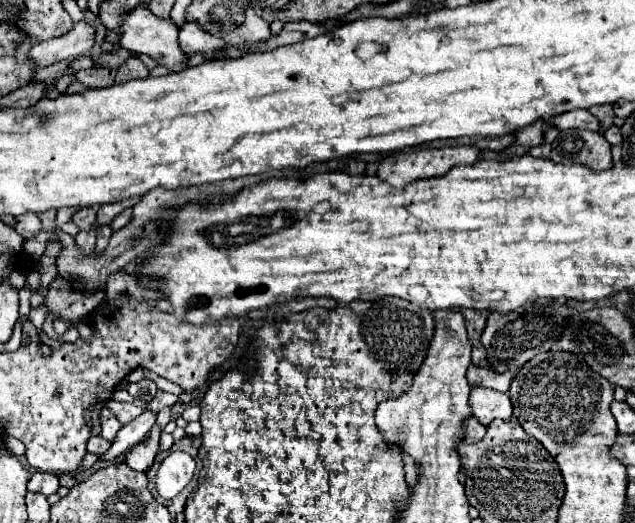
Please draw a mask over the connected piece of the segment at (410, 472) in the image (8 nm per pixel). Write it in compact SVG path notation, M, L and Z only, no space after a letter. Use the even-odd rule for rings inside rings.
M403 454L403 462L405 462L404 472L407 484L413 487L417 482L417 469L412 458Z

